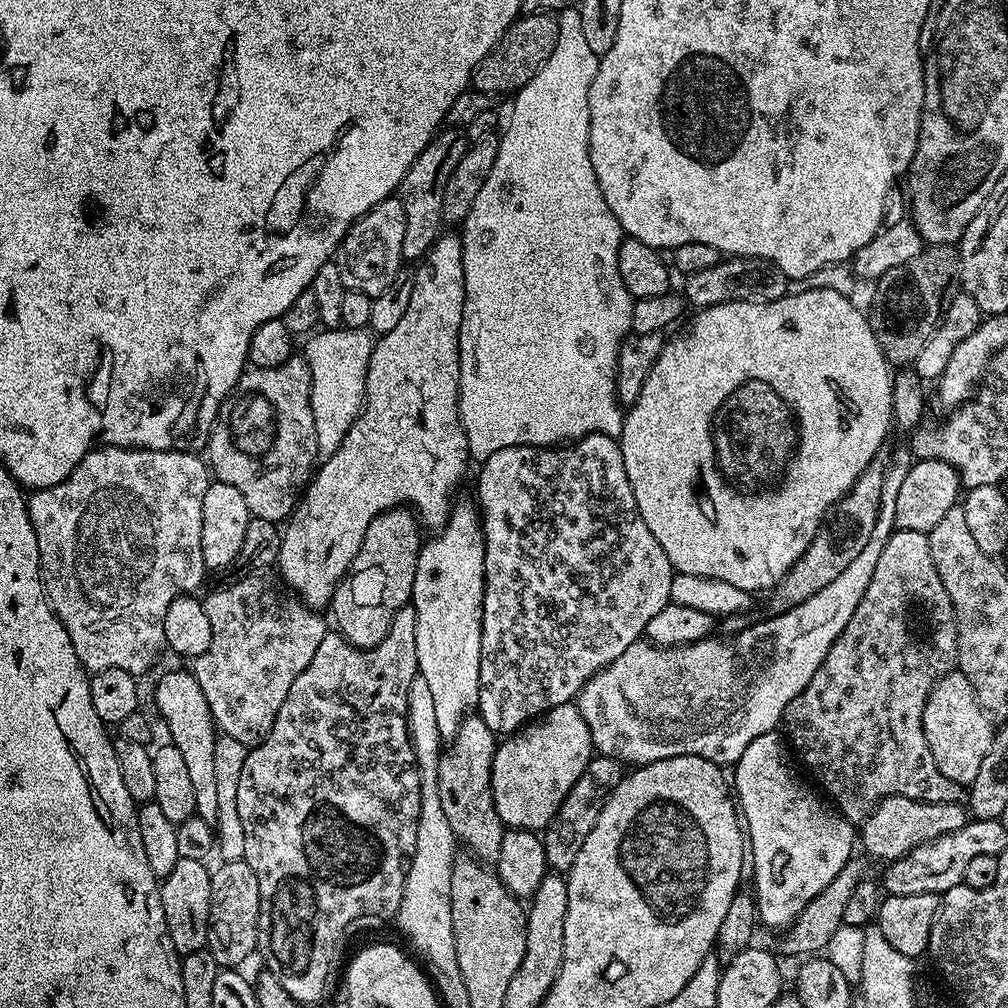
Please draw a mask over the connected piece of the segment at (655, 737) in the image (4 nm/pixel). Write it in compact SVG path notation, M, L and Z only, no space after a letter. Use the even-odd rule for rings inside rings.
M911 447L893 450L892 465L890 462L884 470L881 505L869 542L834 582L800 605L788 612L769 615L768 620L760 620L733 636L713 634L693 644L678 644L672 648L641 638L635 640L617 660L595 672L574 701L590 730L593 749L624 766L653 764L675 756L701 756L721 766L735 765L754 738L773 731L783 721L788 703L806 690L810 678L814 678L814 670L822 666L830 646L834 646L838 634L842 634L846 622L850 622L854 610L858 610L858 602L862 602L862 594L866 594L866 586L870 586L870 578L874 578L874 566L878 566L878 558L895 531L894 506L898 503L898 490L906 474L910 474L913 463Z

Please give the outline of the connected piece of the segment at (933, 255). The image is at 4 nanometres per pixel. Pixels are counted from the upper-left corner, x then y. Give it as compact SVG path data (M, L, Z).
M934 244L921 247L920 253L914 258L910 258L910 262L902 262L902 266L894 266L894 270L886 270L886 274L882 274L882 278L875 281L874 288L876 288L876 293L872 296L872 309L867 309L866 315L868 317L869 326L874 330L874 338L878 338L878 346L882 350L882 354L888 359L889 365L915 365L918 353L922 350L922 346L926 346L926 342L930 342L930 334L934 334L934 330L938 330L940 320L944 316L944 311L948 309L949 302L955 298L960 288L960 253L951 244Z

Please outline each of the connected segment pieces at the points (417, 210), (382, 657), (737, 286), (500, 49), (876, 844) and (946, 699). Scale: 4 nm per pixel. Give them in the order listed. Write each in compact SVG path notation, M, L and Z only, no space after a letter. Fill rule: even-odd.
M451 126L433 136L432 141L418 154L414 166L406 170L398 189L402 206L406 210L406 234L402 238L402 254L404 260L419 261L425 256L432 243L442 232L442 190L446 190L446 178L454 174L454 166L462 162L462 154L466 154L469 146L467 135L459 128Z
M411 606L396 611L392 629L373 648L356 648L340 635L339 631L329 631L322 638L310 666L294 678L274 726L264 735L259 744L249 747L245 766L238 785L238 813L242 820L245 835L245 860L258 878L260 895L260 938L259 955L264 955L263 967L282 982L282 987L290 998L302 1006L316 1004L328 992L328 983L332 980L332 971L340 960L340 951L344 948L344 931L355 920L364 920L367 916L377 916L388 920L397 915L402 902L402 890L406 882L408 867L418 842L418 818L420 817L420 767L416 764L416 755L412 749L412 737L408 735L408 688L418 677L418 650L414 642L416 615Z
M753 256L721 258L714 266L690 274L683 282L685 283L684 292L682 291L683 299L691 307L693 304L693 309L696 310L718 306L731 300L757 300L769 304L789 295L790 292L789 278L786 274L782 274L782 270L778 270L778 266Z
M551 11L521 15L513 20L512 25L502 34L502 38L498 38L490 54L486 54L482 62L478 62L478 66L472 71L471 87L477 92L489 94L515 93L523 88L526 82L530 82L534 74L538 74L546 58L550 58L550 50L554 50L554 42L558 42L558 19Z
M903 794L885 796L873 808L858 828L858 844L872 856L883 862L891 862L905 856L912 848L925 844L927 840L936 840L939 836L958 830L970 819L963 803L932 804L928 800L915 800Z
M953 670L940 677L924 703L922 730L938 762L938 770L962 786L971 786L981 767L982 758L990 750L994 735L994 724L987 712L976 700L976 692L959 670Z

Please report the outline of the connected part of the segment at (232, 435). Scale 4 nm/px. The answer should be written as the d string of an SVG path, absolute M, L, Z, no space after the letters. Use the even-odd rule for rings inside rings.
M294 354L289 360L282 362L282 366L249 367L238 378L232 393L220 403L216 423L206 437L206 463L216 480L235 486L242 493L252 516L263 520L287 521L314 475L318 457L314 416L310 410L311 385L308 364L303 355Z

